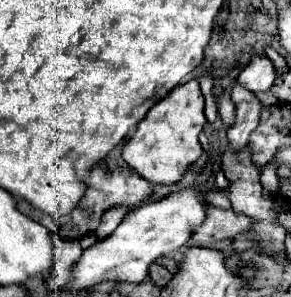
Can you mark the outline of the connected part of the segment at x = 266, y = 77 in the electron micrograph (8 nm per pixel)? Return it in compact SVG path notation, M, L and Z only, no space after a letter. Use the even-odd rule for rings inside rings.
M251 57L251 61L237 75L237 83L241 83L249 91L269 91L275 81L275 65L271 59Z

